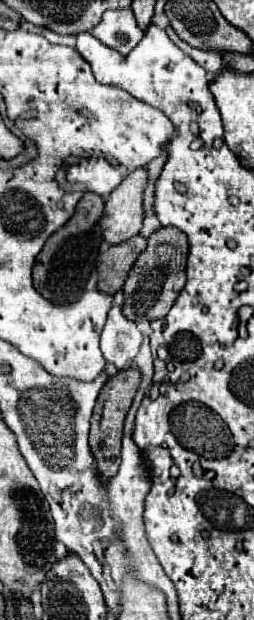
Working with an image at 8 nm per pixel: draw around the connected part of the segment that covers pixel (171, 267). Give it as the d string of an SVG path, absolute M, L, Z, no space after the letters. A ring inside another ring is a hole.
M161 227L149 237L147 249L137 257L135 265L129 271L125 287L123 287L123 293L125 293L123 315L127 319L155 321L155 319L163 319L169 313L179 291L185 285L187 251L189 251L187 237L177 227Z

